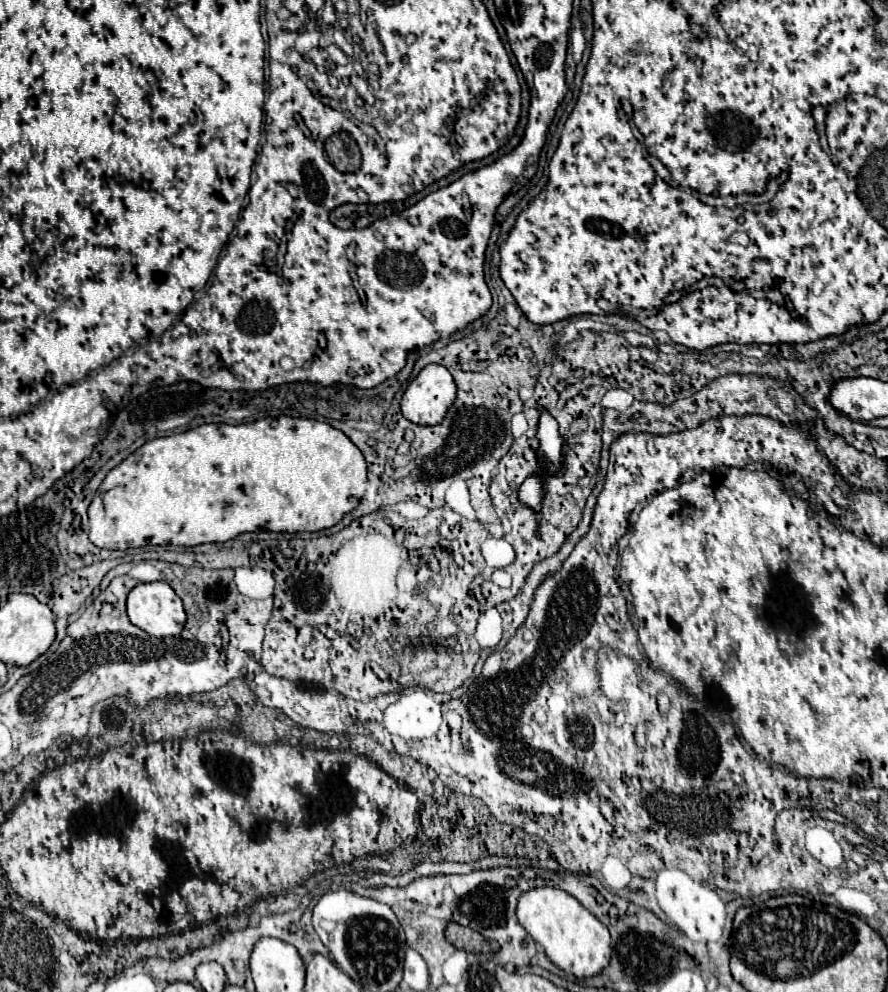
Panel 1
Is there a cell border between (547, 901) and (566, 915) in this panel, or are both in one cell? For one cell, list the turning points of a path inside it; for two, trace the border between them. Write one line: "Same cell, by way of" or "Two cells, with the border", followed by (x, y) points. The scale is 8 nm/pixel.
Same cell, by way of (557, 906)

